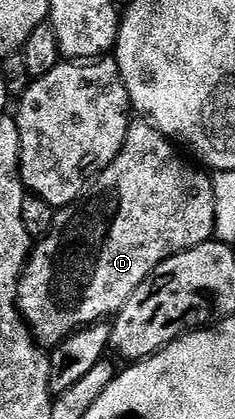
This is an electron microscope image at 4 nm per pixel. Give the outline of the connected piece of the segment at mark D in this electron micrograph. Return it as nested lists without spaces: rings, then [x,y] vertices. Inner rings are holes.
[[[145,120],[130,123],[120,154],[92,177],[89,189],[78,200],[71,201],[54,215],[53,225],[29,253],[29,262],[21,274],[18,303],[22,315],[29,326],[41,334],[42,341],[60,342],[78,328],[112,317],[121,311],[131,294],[139,290],[155,266],[214,235],[217,199],[210,173],[184,160],[180,150],[168,140],[170,137],[156,123],[150,123]]]

